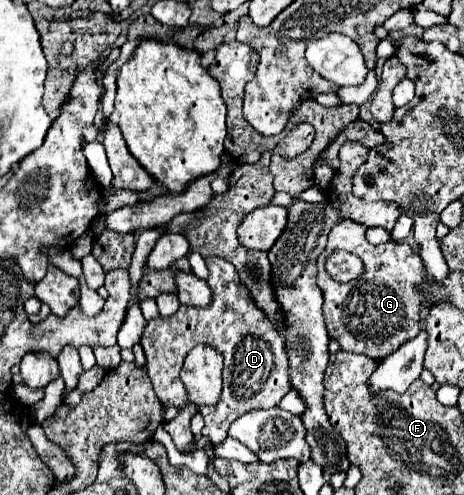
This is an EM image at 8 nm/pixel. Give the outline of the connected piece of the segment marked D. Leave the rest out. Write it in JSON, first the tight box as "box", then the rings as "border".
{"box":[140,257,290,443],"border":[[[208,257],[206,259],[206,267],[210,271],[208,275],[208,287],[212,289],[212,303],[208,307],[192,307],[192,305],[180,305],[180,309],[166,317],[166,319],[152,319],[148,321],[142,341],[140,345],[144,347],[144,355],[148,361],[148,377],[152,381],[154,393],[156,397],[162,401],[164,407],[184,407],[188,397],[186,397],[186,389],[184,385],[180,385],[180,367],[184,363],[184,357],[188,355],[188,351],[194,345],[206,343],[216,347],[222,355],[224,355],[224,387],[222,387],[222,397],[218,401],[218,405],[214,407],[200,407],[200,413],[206,421],[202,435],[210,437],[212,443],[220,443],[226,437],[228,427],[244,413],[248,413],[250,409],[270,409],[276,407],[278,401],[290,391],[290,381],[288,381],[288,357],[284,353],[284,341],[276,329],[276,325],[268,319],[268,315],[256,305],[256,301],[252,299],[250,291],[242,285],[238,271],[232,263],[228,263],[226,259],[220,257]]]}

